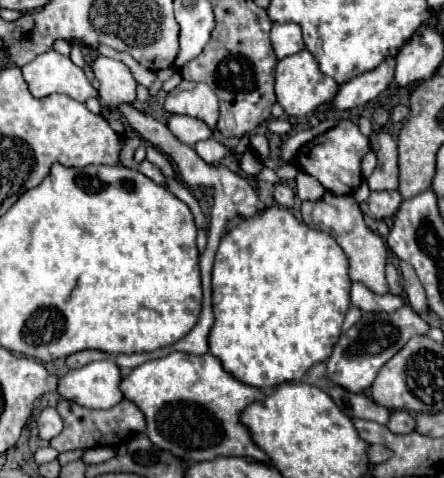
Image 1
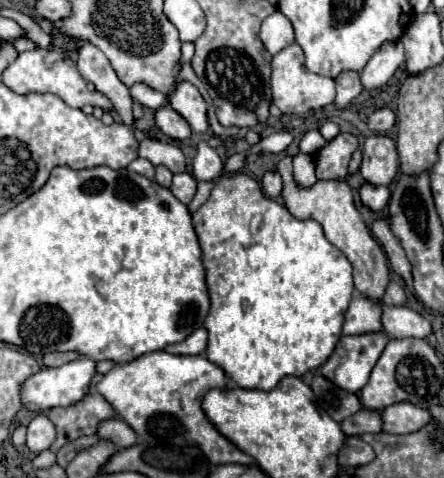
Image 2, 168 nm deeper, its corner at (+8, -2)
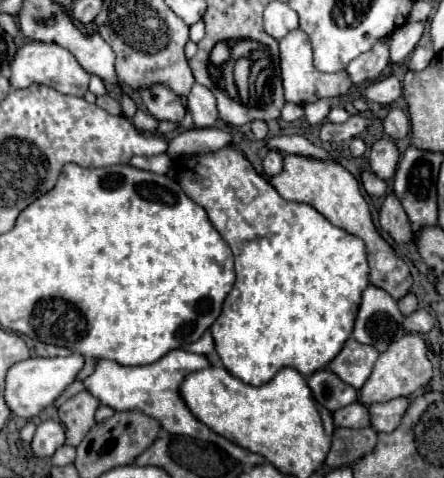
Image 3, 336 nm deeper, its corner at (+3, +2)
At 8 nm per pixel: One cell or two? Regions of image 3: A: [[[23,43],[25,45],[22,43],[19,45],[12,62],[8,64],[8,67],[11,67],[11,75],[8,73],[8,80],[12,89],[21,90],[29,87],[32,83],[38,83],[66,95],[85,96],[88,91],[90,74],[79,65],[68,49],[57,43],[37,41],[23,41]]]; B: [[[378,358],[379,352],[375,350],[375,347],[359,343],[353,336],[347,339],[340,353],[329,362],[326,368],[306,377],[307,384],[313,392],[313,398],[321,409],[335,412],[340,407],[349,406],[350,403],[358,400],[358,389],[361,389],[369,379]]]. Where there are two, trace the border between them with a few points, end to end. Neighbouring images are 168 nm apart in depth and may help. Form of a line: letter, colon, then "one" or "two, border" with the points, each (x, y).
A: one
B: two, border (327, 366), (344, 382), (357, 390)

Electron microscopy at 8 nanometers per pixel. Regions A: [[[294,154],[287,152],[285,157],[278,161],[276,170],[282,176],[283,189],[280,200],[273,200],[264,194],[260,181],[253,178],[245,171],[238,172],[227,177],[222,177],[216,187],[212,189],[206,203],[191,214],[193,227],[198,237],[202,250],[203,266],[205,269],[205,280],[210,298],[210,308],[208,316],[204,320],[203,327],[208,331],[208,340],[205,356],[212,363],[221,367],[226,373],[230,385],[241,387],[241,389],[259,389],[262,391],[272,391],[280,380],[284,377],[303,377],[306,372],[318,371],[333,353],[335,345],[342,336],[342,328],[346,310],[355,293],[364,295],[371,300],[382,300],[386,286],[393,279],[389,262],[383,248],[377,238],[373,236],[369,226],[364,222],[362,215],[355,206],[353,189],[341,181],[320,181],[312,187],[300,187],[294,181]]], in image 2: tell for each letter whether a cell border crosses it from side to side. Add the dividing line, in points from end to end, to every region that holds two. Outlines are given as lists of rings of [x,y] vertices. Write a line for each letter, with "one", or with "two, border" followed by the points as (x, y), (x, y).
A: two, border (281, 200), (296, 218), (311, 218), (321, 226), (325, 238), (350, 263), (356, 292)

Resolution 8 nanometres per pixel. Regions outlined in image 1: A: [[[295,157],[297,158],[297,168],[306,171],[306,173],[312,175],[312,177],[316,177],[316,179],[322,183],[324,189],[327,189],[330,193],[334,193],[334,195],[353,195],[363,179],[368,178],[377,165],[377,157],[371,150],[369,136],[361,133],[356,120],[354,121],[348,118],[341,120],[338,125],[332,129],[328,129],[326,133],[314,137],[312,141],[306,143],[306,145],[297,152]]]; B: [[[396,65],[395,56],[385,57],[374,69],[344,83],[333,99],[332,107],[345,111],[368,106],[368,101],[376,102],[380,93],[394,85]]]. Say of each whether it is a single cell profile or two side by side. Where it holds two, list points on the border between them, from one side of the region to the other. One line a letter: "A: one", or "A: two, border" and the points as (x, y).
A: two, border (371, 150), (360, 161), (360, 170), (364, 178)
B: one

